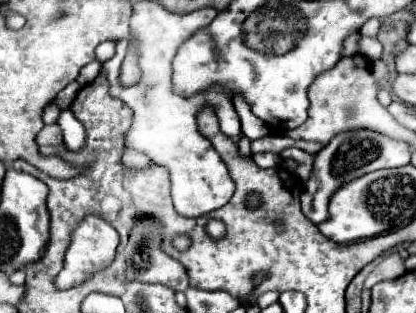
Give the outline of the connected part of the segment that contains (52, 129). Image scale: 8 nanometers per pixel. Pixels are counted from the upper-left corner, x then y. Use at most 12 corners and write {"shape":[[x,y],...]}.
{"shape":[[57,124],[45,126],[37,142],[41,146],[63,144]]}

